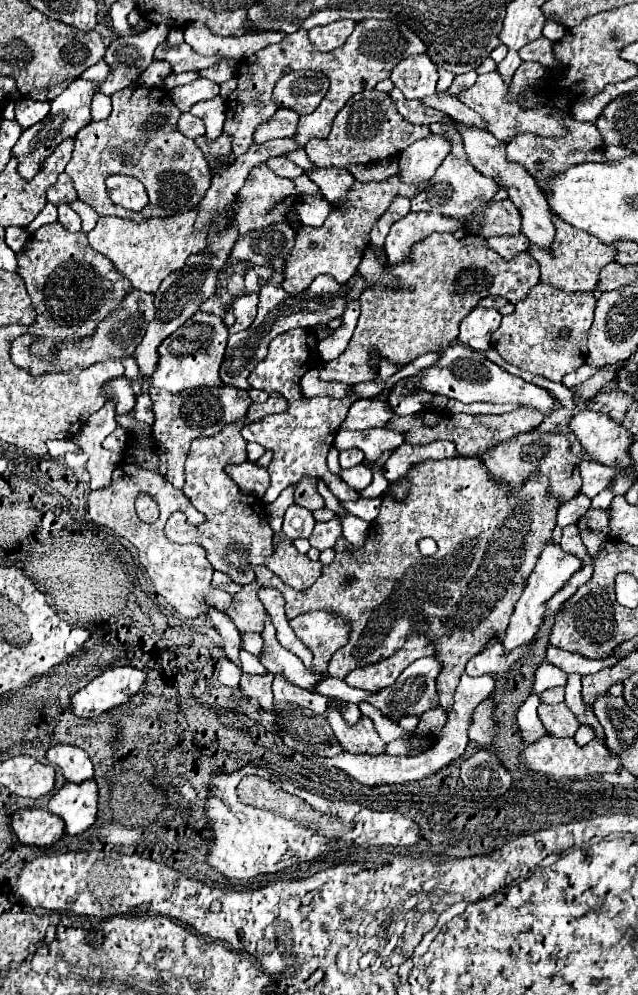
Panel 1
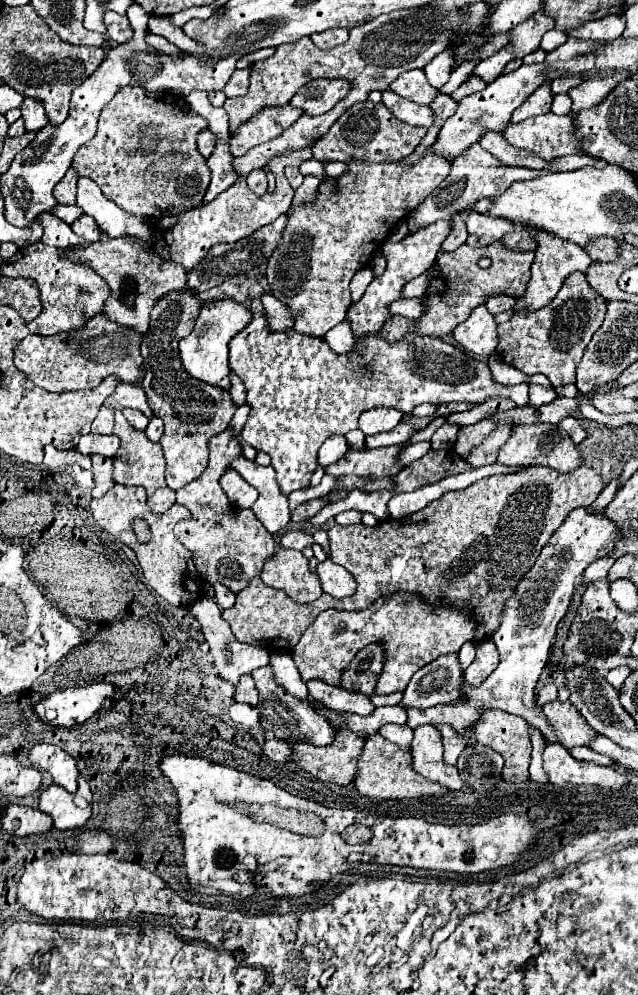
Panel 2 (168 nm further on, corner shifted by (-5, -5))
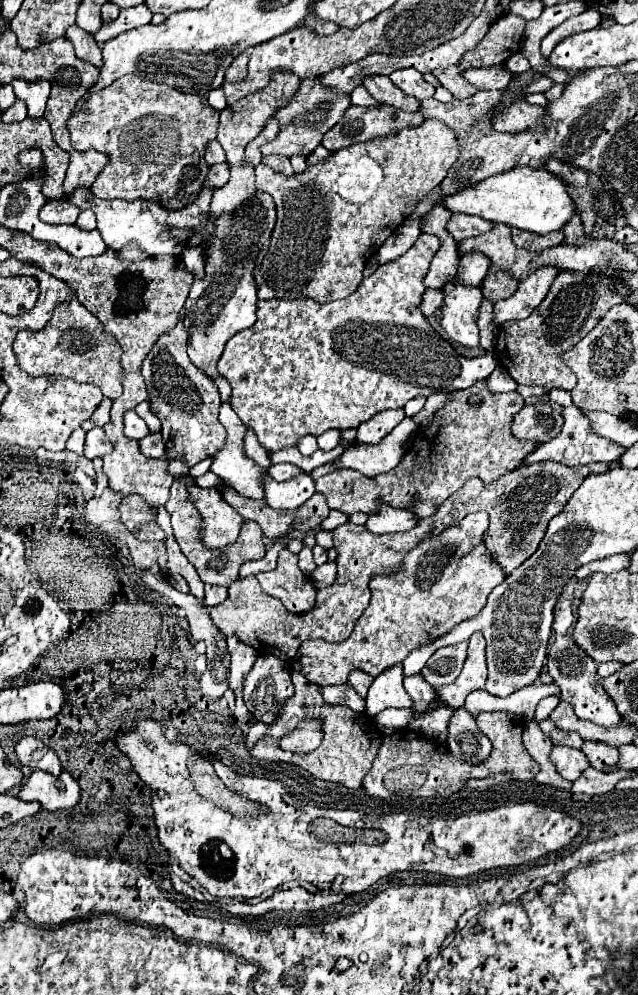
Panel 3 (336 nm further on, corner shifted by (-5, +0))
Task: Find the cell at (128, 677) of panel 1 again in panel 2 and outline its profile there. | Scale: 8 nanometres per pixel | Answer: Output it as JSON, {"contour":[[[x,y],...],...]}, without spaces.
{"contour":[[[92,683],[72,691],[54,691],[32,705],[36,717],[52,727],[74,727],[90,719],[106,697],[114,695],[110,683]]]}

